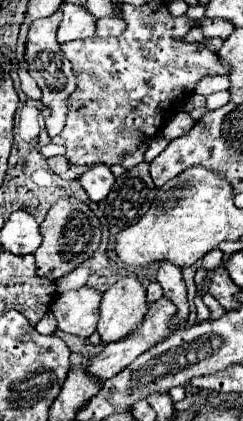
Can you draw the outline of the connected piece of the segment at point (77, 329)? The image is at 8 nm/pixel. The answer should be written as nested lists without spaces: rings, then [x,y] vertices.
[[[88,286],[58,294],[50,306],[50,312],[58,320],[58,328],[80,338],[88,338],[90,334],[94,334],[100,296],[100,292]]]

